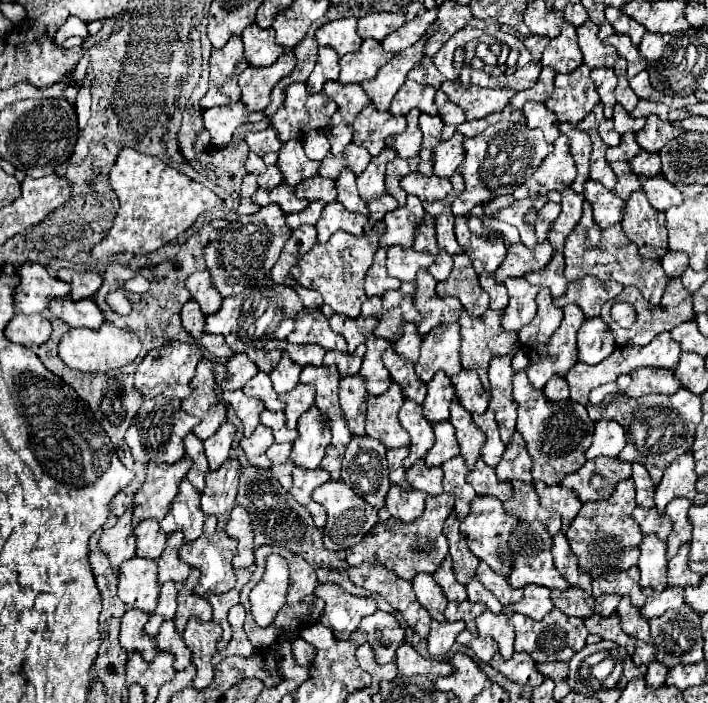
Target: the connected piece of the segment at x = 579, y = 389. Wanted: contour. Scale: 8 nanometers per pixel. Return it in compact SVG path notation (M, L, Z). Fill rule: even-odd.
M668 331L656 335L652 339L652 343L644 345L644 347L616 347L612 351L610 357L606 357L602 363L596 363L596 365L586 365L586 363L576 363L568 375L566 375L566 381L570 385L570 399L576 401L576 403L582 403L586 405L588 403L588 395L594 387L600 387L604 383L612 383L618 375L624 375L624 373L630 373L632 369L636 367L664 367L664 369L674 369L676 363L680 359L680 345L670 337Z

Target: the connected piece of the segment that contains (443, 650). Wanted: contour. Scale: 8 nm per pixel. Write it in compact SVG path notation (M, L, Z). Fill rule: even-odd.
M432 621L432 631L428 635L428 653L436 659L444 657L462 629L464 629L462 621L442 621L442 623Z

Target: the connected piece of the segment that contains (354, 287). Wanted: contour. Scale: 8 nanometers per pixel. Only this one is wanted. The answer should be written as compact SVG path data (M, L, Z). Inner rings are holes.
M344 231L334 233L328 243L316 243L292 269L292 277L302 287L319 291L324 298L324 304L329 305L337 314L346 317L358 317L360 305L366 301L364 295L364 275L368 267L372 265L374 253L378 249L378 233L362 233L362 235L350 235Z

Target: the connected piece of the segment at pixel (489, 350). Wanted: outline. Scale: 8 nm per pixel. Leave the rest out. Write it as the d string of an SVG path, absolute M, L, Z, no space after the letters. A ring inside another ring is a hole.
M462 309L458 323L460 323L460 361L464 369L484 369L486 371L492 357L506 355L510 347L518 341L518 335L514 331L506 331L502 327L502 317L504 317L504 311L488 309L480 317L472 317L468 315L466 309Z

